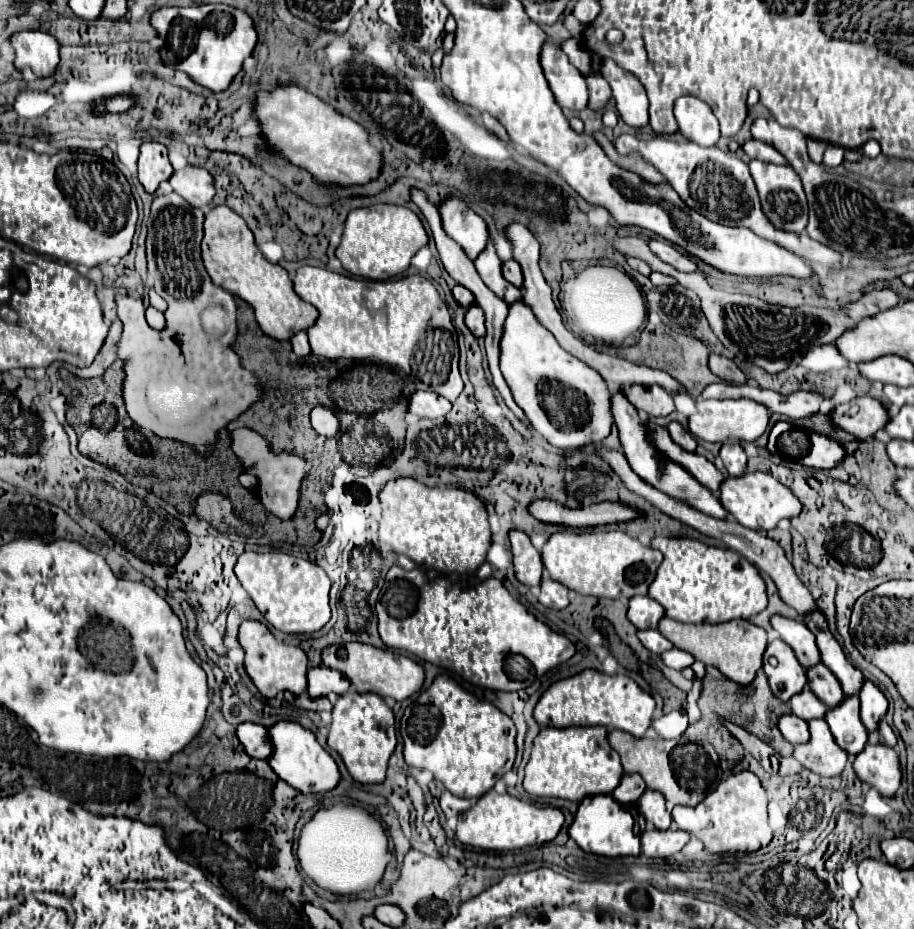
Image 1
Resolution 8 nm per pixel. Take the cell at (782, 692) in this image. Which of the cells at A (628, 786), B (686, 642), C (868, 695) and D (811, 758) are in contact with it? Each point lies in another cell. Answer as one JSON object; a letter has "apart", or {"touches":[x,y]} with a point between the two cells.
{"A":"apart","B":{"touches":[763,653]},"C":"apart","D":"apart"}

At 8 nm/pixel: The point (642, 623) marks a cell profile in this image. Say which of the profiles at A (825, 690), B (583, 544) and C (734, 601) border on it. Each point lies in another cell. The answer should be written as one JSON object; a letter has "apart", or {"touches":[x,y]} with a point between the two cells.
{"A":"apart","B":{"touches":[638,594]},"C":{"touches":[657,603]}}

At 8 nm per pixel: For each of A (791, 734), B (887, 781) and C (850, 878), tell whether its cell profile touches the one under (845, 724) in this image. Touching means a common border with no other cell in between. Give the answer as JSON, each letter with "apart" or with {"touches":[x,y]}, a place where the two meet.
{"A":"apart","B":{"touches":[861,750]},"C":"apart"}

